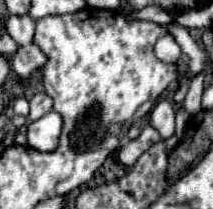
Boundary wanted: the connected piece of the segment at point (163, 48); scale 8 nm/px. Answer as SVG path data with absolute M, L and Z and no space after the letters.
M163 35L155 43L155 57L161 59L163 63L175 63L181 57L181 49L171 35Z

